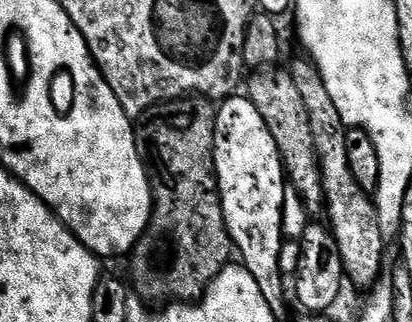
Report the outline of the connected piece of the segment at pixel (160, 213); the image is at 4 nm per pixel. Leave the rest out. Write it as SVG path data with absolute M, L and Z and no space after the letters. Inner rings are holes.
M195 94L158 104L144 113L138 124L140 159L144 161L152 184L152 217L140 241L130 253L131 287L145 302L195 302L203 296L210 282L233 259L234 245L222 214L220 187L214 162L214 130L217 105Z

